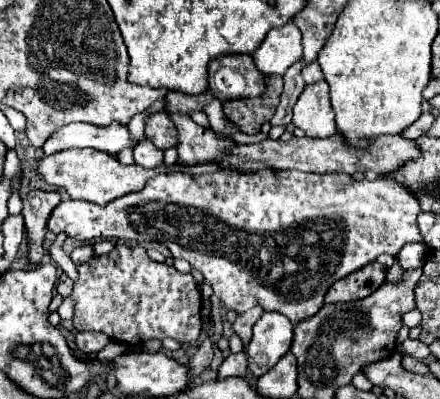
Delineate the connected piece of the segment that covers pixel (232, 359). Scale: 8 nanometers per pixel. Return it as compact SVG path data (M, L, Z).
M228 354L224 362L218 366L218 378L230 376L246 376L246 354Z

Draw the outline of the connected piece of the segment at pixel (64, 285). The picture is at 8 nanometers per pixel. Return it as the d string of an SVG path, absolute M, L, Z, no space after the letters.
M60 272L60 276L58 276L58 284L56 284L56 292L62 296L62 298L66 298L66 296L70 296L70 292L72 292L72 280L64 274L64 272Z

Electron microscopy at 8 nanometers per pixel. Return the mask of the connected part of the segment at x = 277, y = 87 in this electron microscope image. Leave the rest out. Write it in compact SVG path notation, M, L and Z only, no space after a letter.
M268 76L266 90L258 98L240 98L240 100L226 100L224 114L226 118L244 134L258 134L260 126L268 122L282 94L282 76Z

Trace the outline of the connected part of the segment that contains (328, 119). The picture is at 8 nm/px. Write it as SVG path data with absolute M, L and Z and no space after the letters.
M318 82L306 86L294 106L294 126L302 128L306 136L312 138L328 138L338 132L334 124L334 110L330 108L328 84Z

